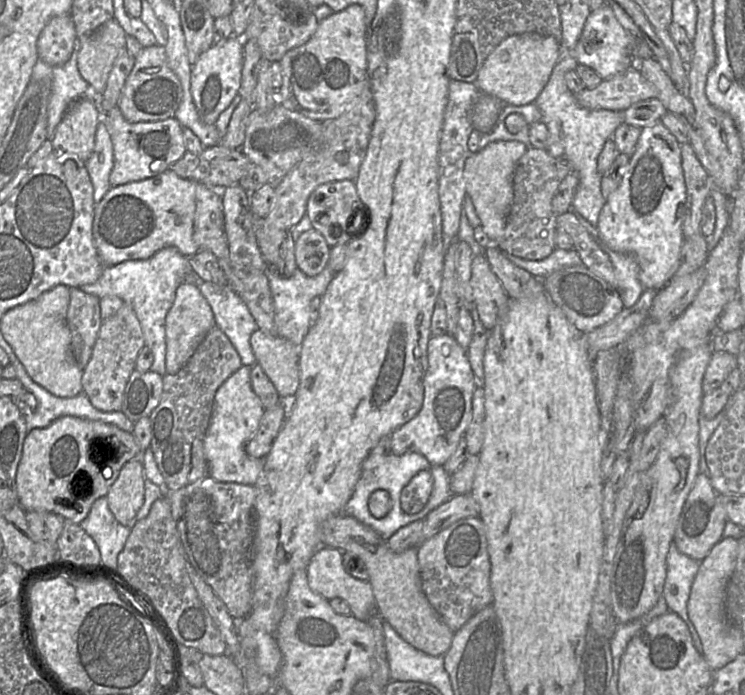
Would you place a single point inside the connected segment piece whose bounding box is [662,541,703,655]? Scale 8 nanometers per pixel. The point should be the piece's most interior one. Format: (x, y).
(681, 570)

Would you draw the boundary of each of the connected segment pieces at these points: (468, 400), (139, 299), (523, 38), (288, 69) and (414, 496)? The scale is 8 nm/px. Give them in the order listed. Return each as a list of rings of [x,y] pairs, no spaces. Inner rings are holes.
[[[450,334],[431,337],[427,348],[428,368],[424,376],[424,399],[418,414],[391,434],[391,451],[395,455],[415,452],[423,455],[432,466],[443,466],[455,452],[472,417],[472,396],[480,382],[476,379],[464,350]]]
[[[165,247],[147,259],[127,260],[115,265],[104,266],[96,282],[86,284],[80,289],[102,299],[117,296],[133,308],[144,335],[145,346],[153,355],[150,370],[165,376],[166,374],[166,340],[165,319],[171,308],[178,286],[185,282],[191,271],[190,260],[174,247]]]
[[[533,32],[509,36],[487,57],[475,84],[481,93],[495,96],[506,104],[533,103],[546,86],[561,54],[561,44],[552,36]]]
[[[359,4],[349,5],[340,12],[336,12],[321,20],[318,24],[317,30],[313,36],[303,45],[289,50],[279,61],[282,70],[282,87],[280,94],[275,96],[277,104],[283,105],[291,111],[299,112],[300,114],[318,122],[336,119],[346,112],[355,102],[361,91],[366,86],[366,78],[368,78],[368,63],[367,63],[367,45],[366,45],[367,25],[365,22],[365,12]]]
[[[430,470],[418,472],[401,492],[401,508],[406,514],[417,514],[427,504],[433,489]]]

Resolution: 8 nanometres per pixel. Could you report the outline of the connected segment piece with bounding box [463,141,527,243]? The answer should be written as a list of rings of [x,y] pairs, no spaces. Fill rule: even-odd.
[[[497,141],[472,153],[465,162],[463,176],[466,193],[471,197],[483,231],[493,243],[499,242],[504,235],[507,217],[514,199],[514,171],[526,150],[526,145],[519,141]]]

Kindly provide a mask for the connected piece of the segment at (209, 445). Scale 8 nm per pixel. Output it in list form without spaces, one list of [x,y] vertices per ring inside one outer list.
[[[241,366],[216,391],[209,425],[205,433],[203,452],[208,476],[218,482],[254,486],[263,470],[263,459],[247,455],[245,447],[257,431],[264,408],[252,390],[252,366]]]

